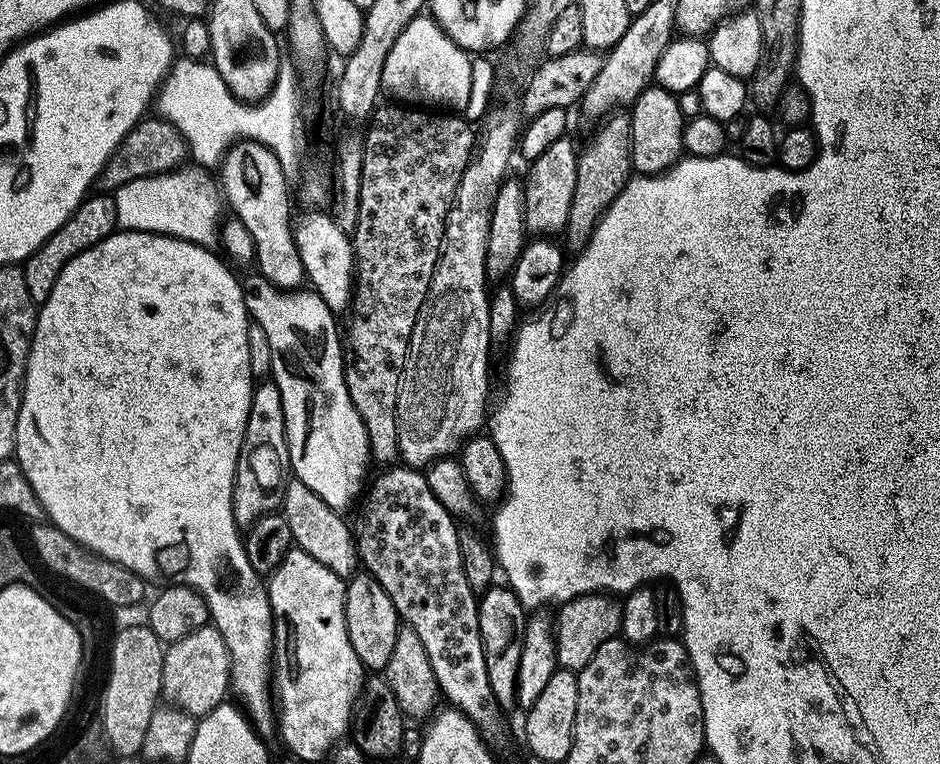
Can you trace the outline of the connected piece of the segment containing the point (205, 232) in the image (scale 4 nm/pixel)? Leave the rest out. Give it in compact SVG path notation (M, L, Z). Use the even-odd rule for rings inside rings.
M199 166L177 167L154 178L142 178L122 186L114 194L118 206L118 222L125 232L152 232L155 236L173 236L191 244L211 249L220 228L222 192L217 181Z

